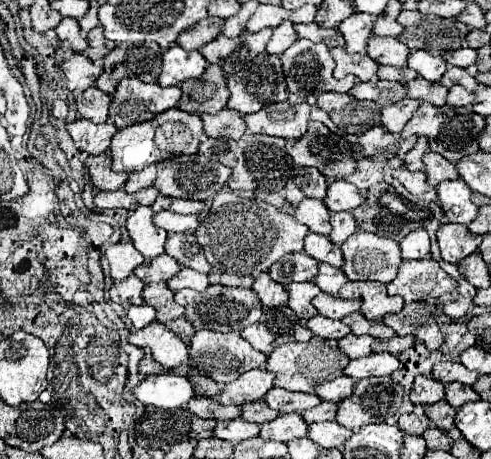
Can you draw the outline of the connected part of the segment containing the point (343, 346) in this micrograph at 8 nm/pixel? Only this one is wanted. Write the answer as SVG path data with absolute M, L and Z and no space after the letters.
M349 333L347 337L343 337L343 339L339 341L339 349L341 349L349 359L359 359L359 357L371 355L371 343L373 343L373 337L371 337L371 335L357 337L357 335Z

